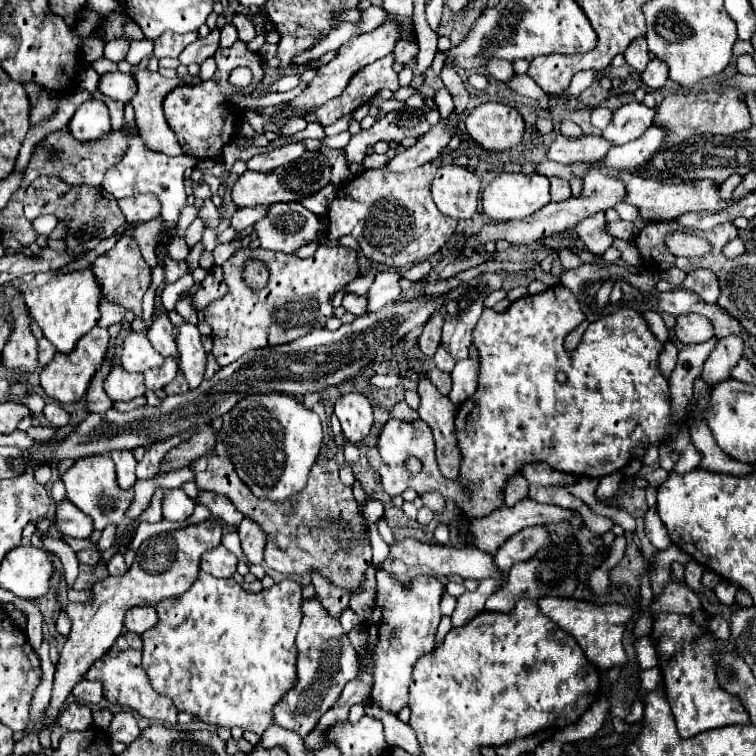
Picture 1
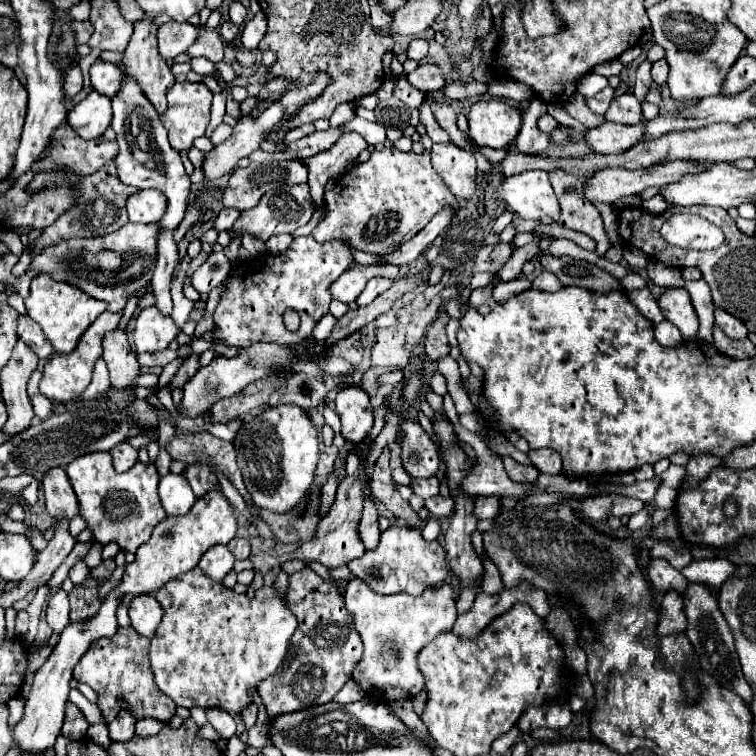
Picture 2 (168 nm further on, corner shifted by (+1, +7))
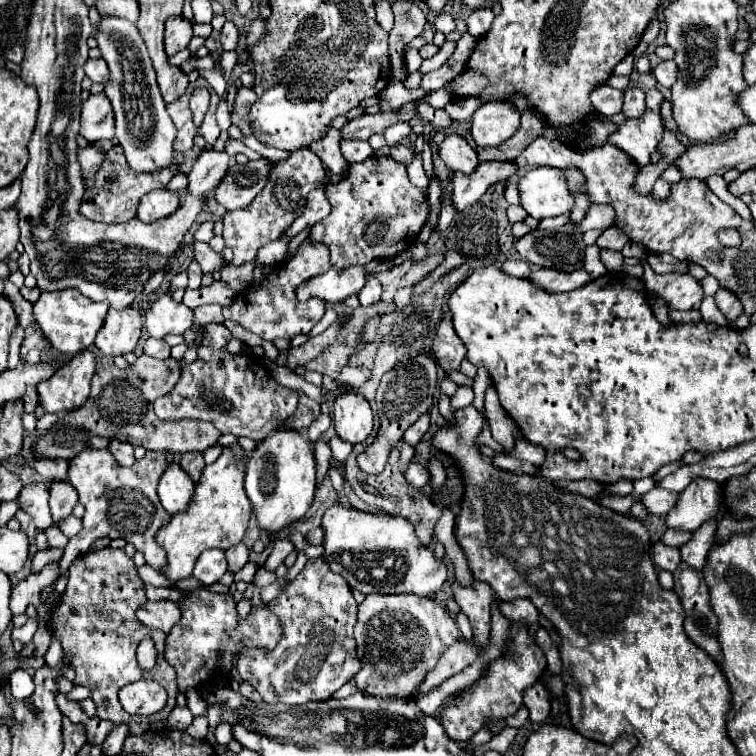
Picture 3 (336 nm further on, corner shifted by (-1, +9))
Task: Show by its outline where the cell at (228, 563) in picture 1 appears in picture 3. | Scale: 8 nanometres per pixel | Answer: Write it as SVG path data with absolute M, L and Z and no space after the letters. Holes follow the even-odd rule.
M206 549L206 553L202 553L196 561L194 567L194 577L198 581L202 581L204 585L212 585L216 581L220 581L220 577L228 571L228 561L222 549Z

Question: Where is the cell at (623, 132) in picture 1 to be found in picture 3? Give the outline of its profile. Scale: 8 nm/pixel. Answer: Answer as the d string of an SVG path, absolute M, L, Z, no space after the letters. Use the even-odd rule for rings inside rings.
M632 87L632 89L626 89L624 91L624 107L622 107L622 113L626 117L640 117L646 109L646 103L644 103L644 91L638 89L638 87Z

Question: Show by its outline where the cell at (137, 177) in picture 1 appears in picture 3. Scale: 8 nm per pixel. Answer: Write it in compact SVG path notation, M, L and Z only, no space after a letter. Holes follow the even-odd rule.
M118 17L100 21L96 31L98 49L110 67L110 81L104 87L116 115L116 137L124 149L126 161L136 173L154 173L174 165L174 137L176 129L166 113L166 103L156 85L156 73L150 63L146 45L142 43L134 23Z

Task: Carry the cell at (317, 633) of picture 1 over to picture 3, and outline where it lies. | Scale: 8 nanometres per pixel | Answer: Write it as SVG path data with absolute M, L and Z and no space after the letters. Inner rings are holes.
M308 559L306 567L286 585L282 595L270 601L270 609L282 623L282 641L270 655L258 649L246 649L238 659L240 677L248 681L264 701L282 701L288 705L326 701L360 671L352 635L358 605L346 581L332 573L326 561Z

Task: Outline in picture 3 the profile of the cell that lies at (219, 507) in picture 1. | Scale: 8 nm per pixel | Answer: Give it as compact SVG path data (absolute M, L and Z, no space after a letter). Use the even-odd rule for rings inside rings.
M184 453L182 455L182 461L180 461L180 467L192 477L192 481L198 483L200 475L202 475L202 469L204 469L204 459L202 459L202 453Z

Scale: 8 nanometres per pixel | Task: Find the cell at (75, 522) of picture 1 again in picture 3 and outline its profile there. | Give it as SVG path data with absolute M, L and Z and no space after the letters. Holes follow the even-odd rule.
M32 461L32 467L50 483L54 481L66 481L66 471L68 471L68 461Z

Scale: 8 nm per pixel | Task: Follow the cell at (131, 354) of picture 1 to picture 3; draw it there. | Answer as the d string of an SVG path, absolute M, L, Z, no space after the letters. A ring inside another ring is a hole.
M164 293L146 311L144 327L152 339L182 335L192 327L192 311L184 303L176 303L170 293Z

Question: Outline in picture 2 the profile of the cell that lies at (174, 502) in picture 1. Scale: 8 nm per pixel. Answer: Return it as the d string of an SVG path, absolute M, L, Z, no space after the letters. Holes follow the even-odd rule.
M168 473L158 483L158 495L164 511L168 515L186 515L196 501L184 475Z

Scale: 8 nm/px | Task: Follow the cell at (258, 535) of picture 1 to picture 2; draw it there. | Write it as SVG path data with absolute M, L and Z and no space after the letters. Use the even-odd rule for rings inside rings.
M240 537L232 539L232 543L228 543L228 549L232 551L232 555L236 559L248 559L250 557L250 543L246 539L240 539Z

